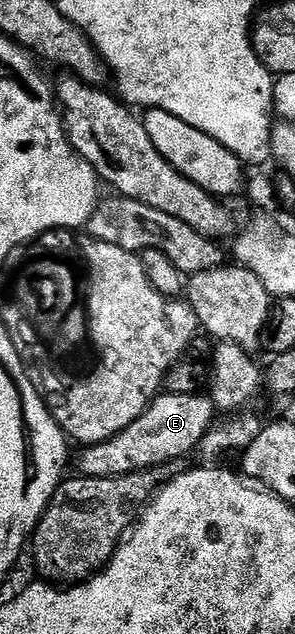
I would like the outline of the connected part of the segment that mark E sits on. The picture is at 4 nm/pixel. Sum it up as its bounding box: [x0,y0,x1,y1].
[78,392,217,477]

